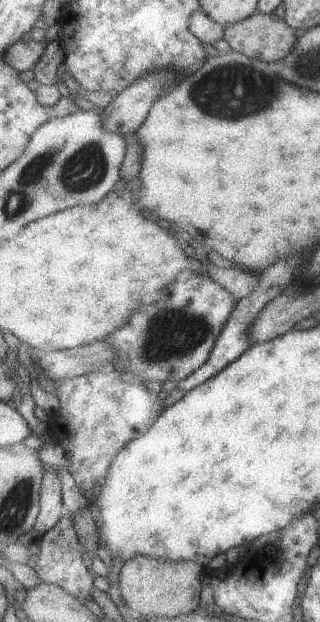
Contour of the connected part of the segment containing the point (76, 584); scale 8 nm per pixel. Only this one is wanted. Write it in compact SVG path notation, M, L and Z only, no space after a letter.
M67 512L63 516L63 520L51 532L40 538L40 543L42 551L35 568L39 577L47 582L62 586L83 602L93 601L96 577L85 562L87 550L76 527L76 516Z

